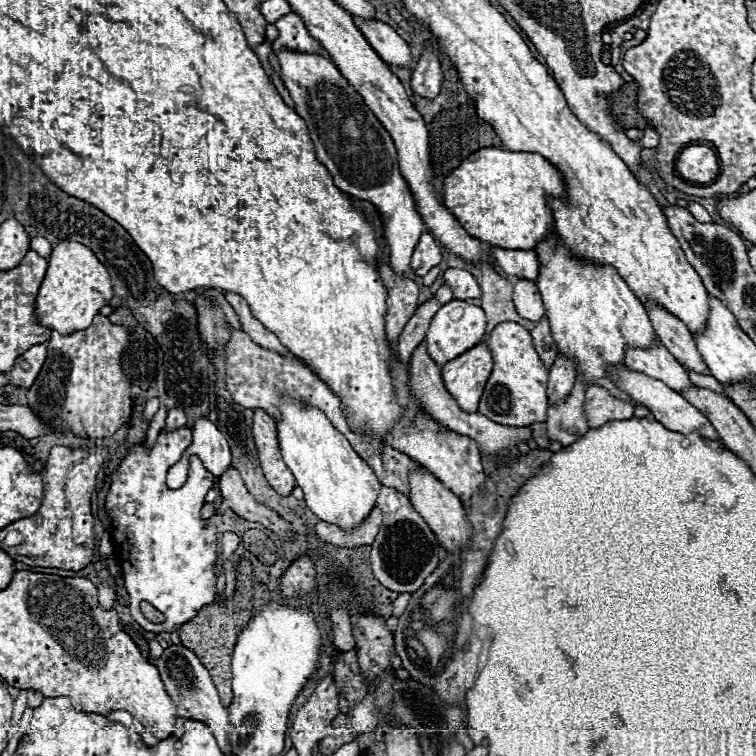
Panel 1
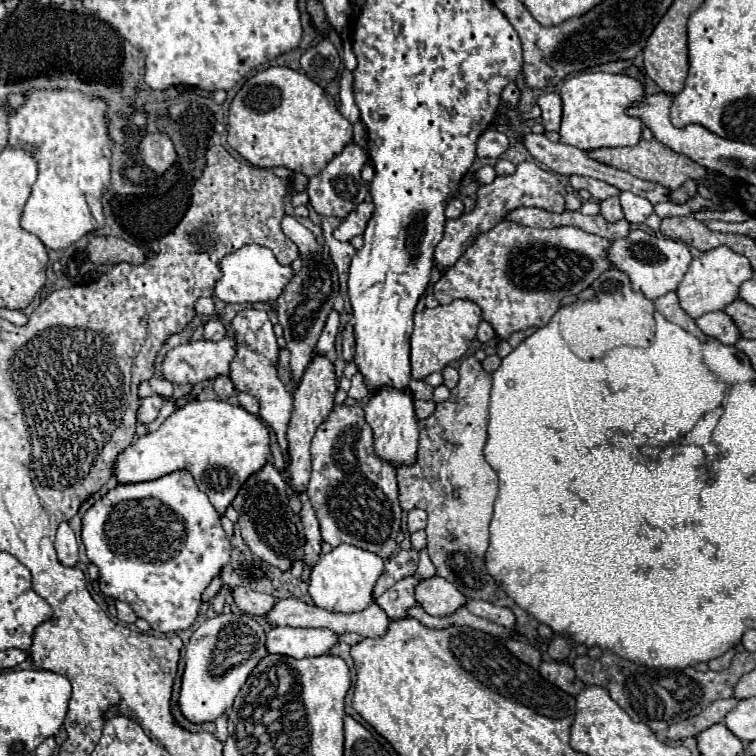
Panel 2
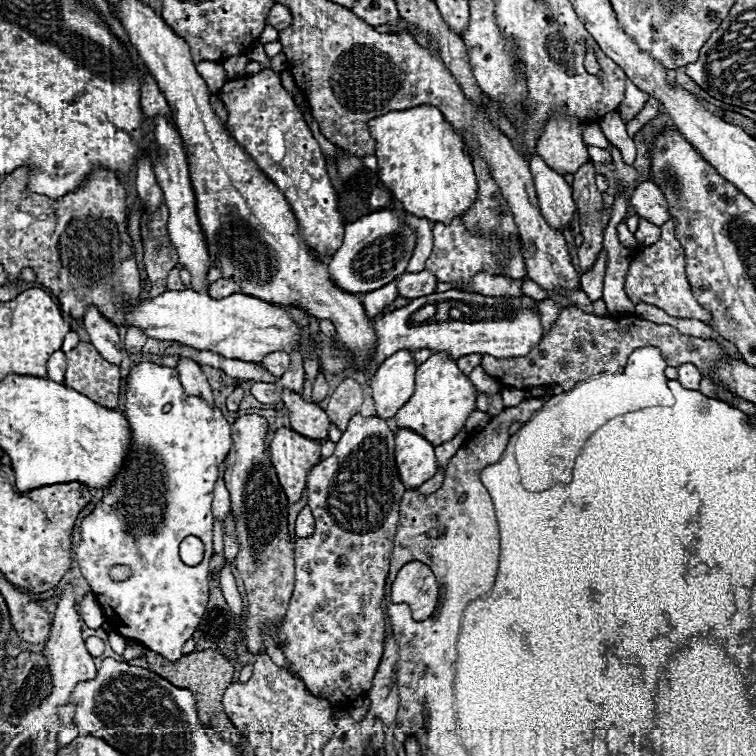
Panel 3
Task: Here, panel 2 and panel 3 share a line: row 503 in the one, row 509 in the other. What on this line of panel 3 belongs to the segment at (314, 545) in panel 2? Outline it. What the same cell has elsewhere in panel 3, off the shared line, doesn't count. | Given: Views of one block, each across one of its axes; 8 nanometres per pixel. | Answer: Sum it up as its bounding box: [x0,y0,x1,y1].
[296,506,314,538]

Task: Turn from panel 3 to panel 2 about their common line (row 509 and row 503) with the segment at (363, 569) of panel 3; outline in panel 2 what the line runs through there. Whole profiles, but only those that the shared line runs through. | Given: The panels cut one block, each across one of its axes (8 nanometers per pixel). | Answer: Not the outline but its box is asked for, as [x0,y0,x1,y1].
[308,406,402,560]

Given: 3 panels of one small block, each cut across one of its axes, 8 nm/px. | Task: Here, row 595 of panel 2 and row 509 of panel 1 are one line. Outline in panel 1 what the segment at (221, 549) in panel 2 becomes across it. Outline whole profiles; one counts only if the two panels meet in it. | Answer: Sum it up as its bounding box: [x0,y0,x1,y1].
[106,428,218,634]

